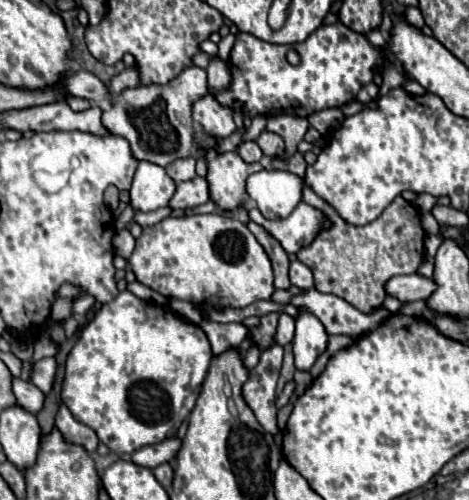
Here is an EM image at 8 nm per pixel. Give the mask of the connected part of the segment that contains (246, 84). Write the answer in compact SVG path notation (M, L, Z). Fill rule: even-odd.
M340 21L316 29L306 41L294 45L274 45L250 33L238 33L228 63L232 85L228 91L212 93L226 107L232 107L234 99L242 101L246 117L254 117L256 113L274 115L276 111L292 113L294 117L308 117L316 111L342 107L344 103L354 101L360 87L372 81L372 67L382 65L382 57L384 53L374 49L362 33L354 33ZM290 47L300 53L298 65L286 61L286 51Z

